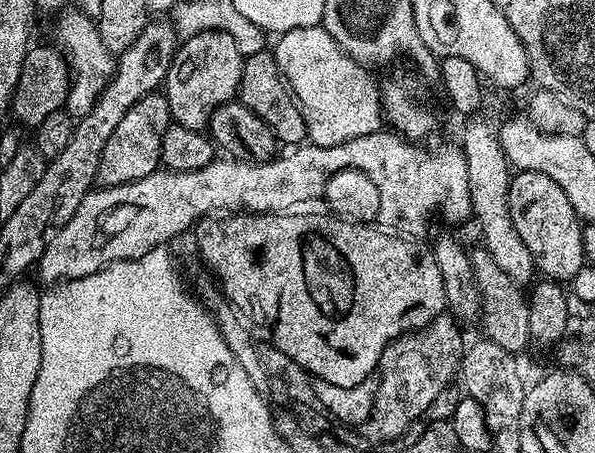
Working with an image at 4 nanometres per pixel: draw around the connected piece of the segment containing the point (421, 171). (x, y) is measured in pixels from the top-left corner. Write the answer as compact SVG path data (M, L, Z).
M380 130L341 142L339 146L317 146L310 142L290 149L288 156L282 154L262 162L252 162L247 158L216 158L209 166L188 172L169 172L156 170L137 182L105 188L96 187L87 193L86 198L77 206L77 214L61 226L61 230L48 242L37 265L37 273L44 285L54 286L64 280L85 278L99 272L109 264L119 260L136 260L149 250L166 245L166 240L179 236L183 231L194 229L200 220L212 214L246 214L249 212L289 212L300 206L307 206L310 200L324 195L326 182L335 172L355 169L364 172L377 186L380 198L378 223L384 229L408 238L426 237L427 223L434 212L440 212L451 224L472 219L470 190L467 185L466 162L462 147L439 148L430 152L418 143L404 140L391 130Z

